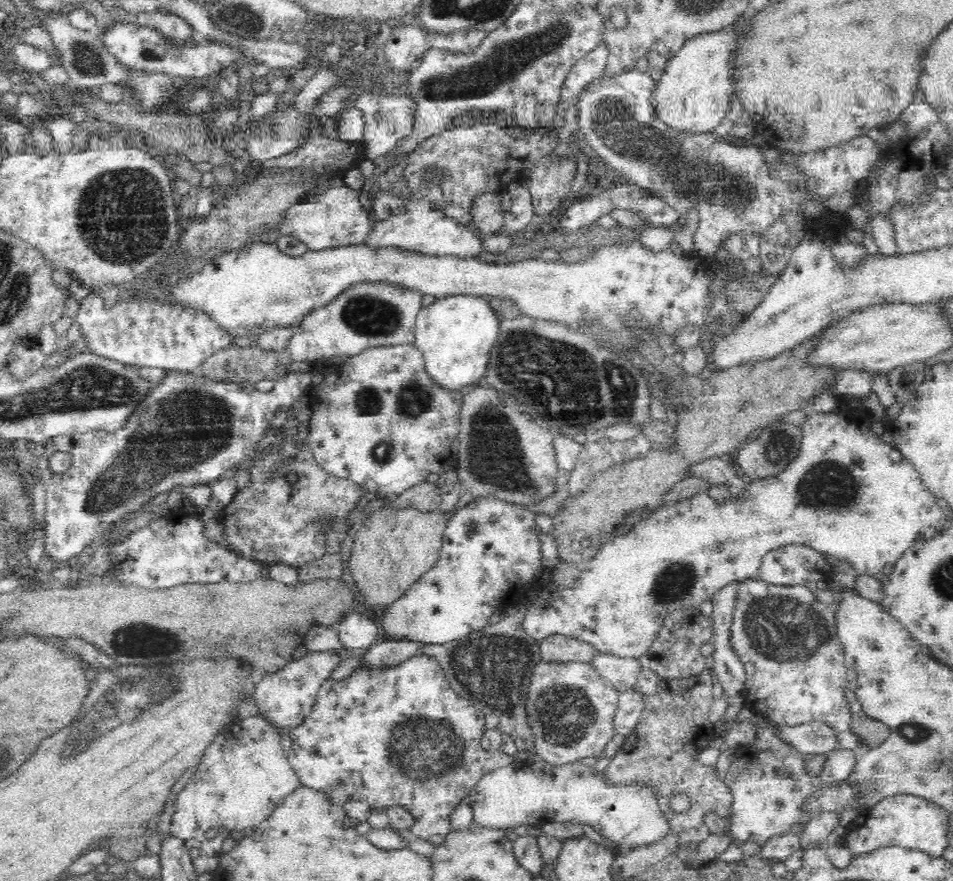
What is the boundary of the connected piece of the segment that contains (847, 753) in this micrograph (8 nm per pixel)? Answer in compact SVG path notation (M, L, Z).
M834 749L825 758L822 770L819 774L822 786L846 781L854 768L859 753L852 750Z

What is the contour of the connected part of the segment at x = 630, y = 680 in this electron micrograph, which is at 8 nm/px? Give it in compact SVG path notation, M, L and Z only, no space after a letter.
M596 653L590 665L606 684L619 692L630 691L639 680L639 659L620 658L612 654Z

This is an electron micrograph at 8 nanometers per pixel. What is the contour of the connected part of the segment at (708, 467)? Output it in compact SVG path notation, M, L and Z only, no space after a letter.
M710 458L690 469L688 476L704 477L711 486L728 484L733 498L740 496L748 484L748 479L738 472L732 458Z

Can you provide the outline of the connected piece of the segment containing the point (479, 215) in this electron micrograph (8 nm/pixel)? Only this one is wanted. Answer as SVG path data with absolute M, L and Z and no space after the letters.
M477 194L471 202L471 213L471 226L479 229L483 235L495 235L495 232L502 232L504 211L501 194Z

